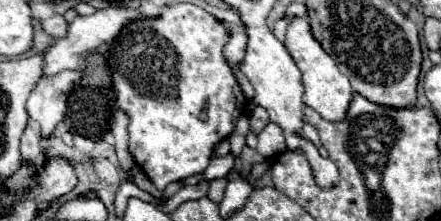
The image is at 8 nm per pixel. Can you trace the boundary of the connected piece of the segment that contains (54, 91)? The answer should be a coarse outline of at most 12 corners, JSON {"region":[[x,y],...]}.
{"region":[[81,71],[41,77],[27,99],[47,139],[65,117],[65,99]]}

